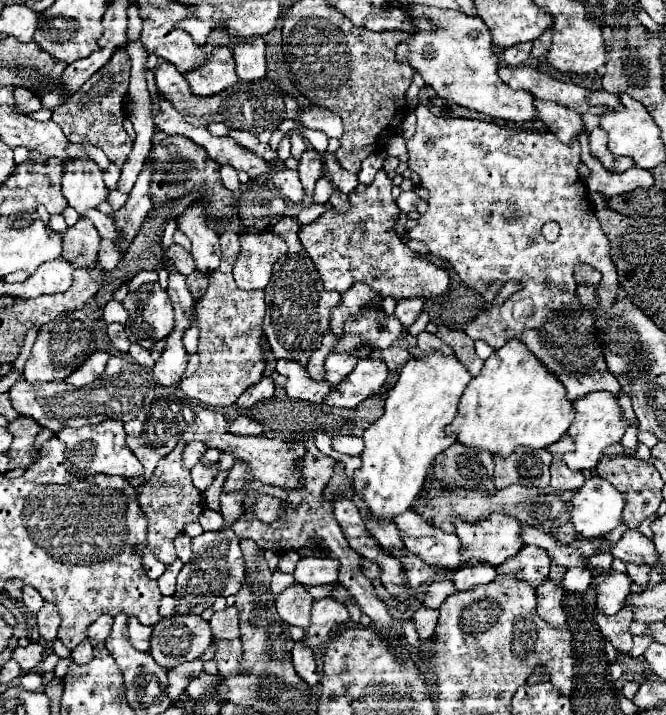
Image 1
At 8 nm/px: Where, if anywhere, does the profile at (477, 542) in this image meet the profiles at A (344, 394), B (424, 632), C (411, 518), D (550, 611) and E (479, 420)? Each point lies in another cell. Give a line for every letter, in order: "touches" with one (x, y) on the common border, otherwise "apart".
A: apart
B: apart
C: touches (460, 547)
D: apart
E: apart

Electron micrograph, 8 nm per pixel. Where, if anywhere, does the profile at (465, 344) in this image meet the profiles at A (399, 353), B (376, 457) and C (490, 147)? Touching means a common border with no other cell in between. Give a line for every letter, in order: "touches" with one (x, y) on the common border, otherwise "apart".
A: apart
B: touches (464, 365)
C: touches (467, 334)

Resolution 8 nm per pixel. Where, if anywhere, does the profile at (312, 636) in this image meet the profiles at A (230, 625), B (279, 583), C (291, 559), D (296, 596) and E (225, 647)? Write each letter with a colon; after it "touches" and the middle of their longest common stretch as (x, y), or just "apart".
A: apart
B: apart
C: apart
D: touches (310, 614)
E: apart

